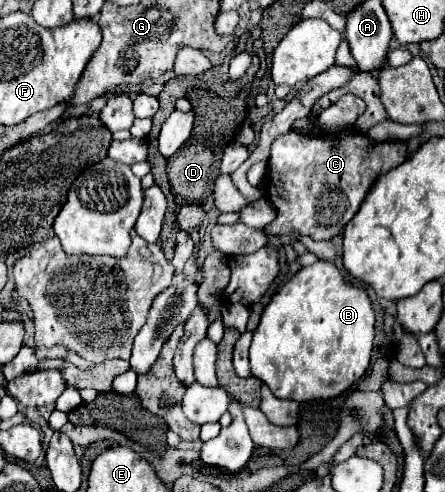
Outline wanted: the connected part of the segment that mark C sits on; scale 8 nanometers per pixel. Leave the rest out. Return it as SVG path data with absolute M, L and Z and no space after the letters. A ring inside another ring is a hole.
M314 128L310 134L290 130L278 136L272 144L266 174L266 198L274 206L276 218L264 228L264 232L272 236L290 236L292 232L298 232L300 236L310 236L312 240L332 240L354 218L376 176L396 168L406 158L406 142L374 142L368 134L356 128L344 128L332 134L326 134L320 128Z

